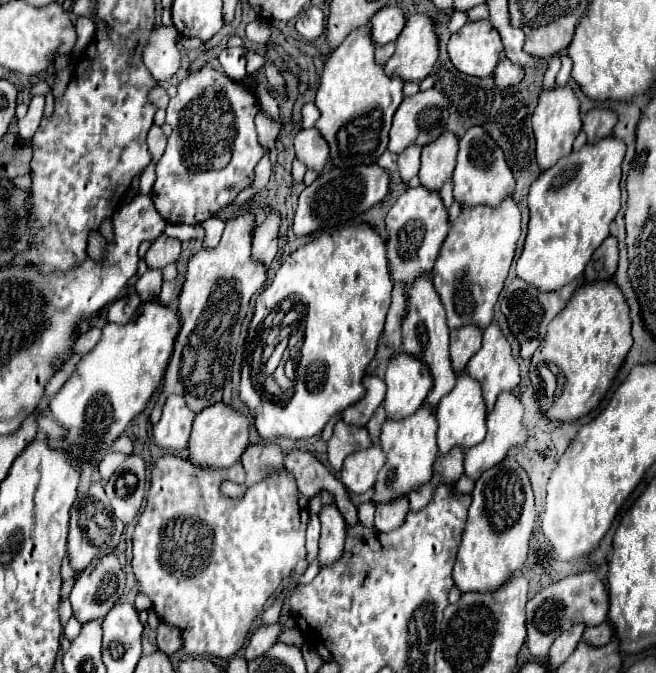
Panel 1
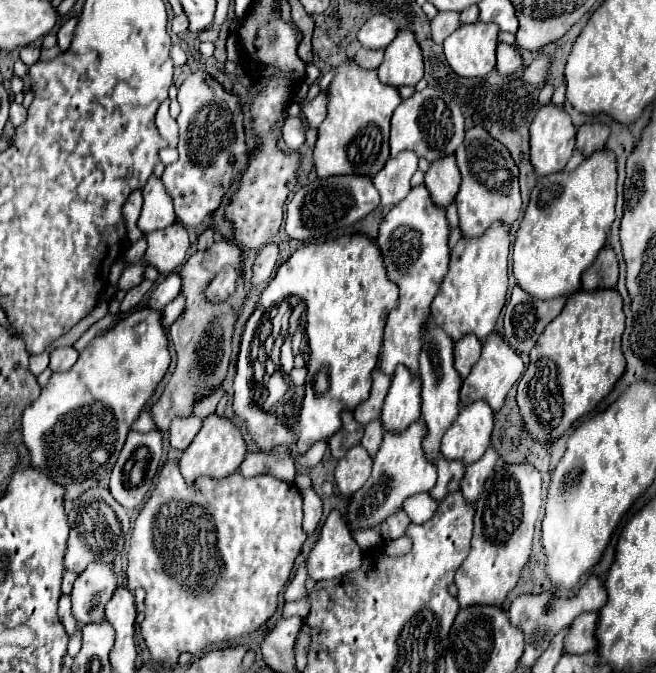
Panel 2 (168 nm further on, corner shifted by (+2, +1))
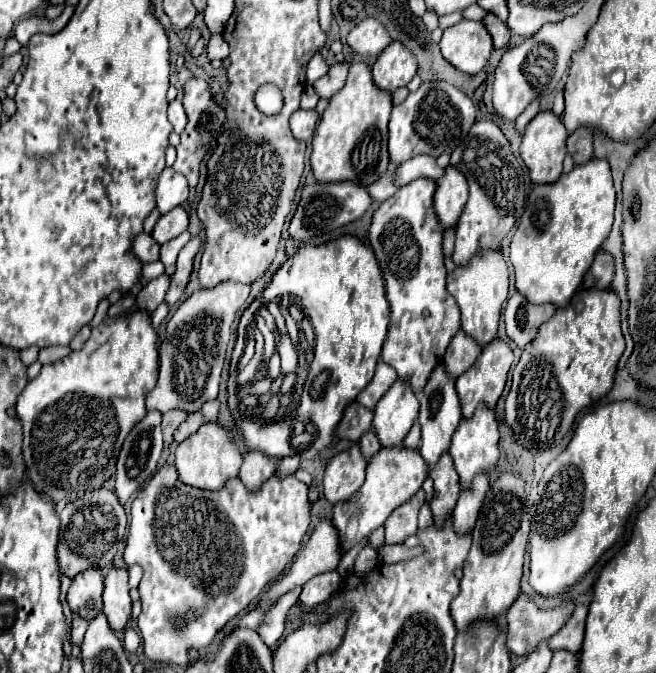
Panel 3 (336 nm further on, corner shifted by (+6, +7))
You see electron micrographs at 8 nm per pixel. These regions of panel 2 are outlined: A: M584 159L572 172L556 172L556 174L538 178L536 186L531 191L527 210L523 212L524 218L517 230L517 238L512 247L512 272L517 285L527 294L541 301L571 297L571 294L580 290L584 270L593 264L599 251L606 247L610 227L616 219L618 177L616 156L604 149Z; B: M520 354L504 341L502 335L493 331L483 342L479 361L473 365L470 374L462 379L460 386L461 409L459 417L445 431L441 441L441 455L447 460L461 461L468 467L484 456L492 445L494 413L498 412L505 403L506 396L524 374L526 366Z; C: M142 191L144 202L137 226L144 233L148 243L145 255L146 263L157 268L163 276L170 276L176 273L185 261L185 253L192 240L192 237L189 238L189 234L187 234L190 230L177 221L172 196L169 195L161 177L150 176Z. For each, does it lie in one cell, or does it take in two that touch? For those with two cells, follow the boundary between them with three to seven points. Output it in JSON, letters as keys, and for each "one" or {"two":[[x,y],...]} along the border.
{"A":"one","B":{"two":[[462,405],[470,404],[476,400],[483,400],[494,412]]},"C":{"two":[[176,221],[165,227],[154,229],[145,236]]}}

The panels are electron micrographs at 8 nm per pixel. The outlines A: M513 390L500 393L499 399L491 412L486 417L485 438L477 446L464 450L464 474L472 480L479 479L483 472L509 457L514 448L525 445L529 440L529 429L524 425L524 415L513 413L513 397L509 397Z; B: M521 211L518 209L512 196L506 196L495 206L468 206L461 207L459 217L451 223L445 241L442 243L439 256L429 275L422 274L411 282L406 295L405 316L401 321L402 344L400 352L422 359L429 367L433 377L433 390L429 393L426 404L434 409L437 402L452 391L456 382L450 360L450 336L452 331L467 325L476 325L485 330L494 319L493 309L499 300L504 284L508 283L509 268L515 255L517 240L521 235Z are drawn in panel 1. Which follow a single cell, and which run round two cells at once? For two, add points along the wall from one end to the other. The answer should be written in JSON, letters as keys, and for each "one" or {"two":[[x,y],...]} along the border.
{"A":"one","B":{"two":[[429,275],[434,291],[438,295],[441,306],[444,309],[446,325],[451,331]]}}

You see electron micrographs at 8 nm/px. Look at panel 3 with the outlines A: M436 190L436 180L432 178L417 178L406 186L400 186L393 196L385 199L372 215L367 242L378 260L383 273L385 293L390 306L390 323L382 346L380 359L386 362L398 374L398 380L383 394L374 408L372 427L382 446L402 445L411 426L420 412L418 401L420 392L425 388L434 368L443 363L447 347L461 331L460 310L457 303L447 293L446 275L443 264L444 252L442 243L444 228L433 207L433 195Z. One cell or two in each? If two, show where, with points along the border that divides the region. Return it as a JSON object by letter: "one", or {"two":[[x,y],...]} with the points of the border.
{"A":{"two":[[398,379],[405,378],[412,391],[418,396]]}}

